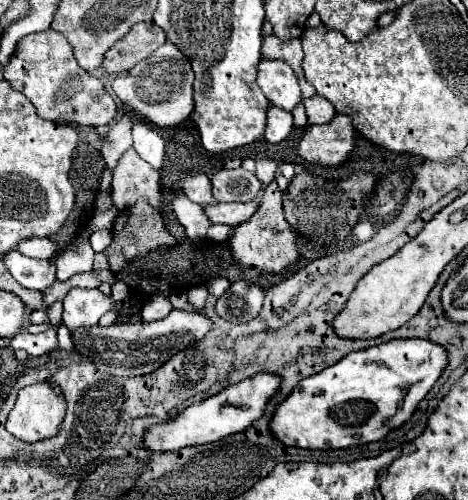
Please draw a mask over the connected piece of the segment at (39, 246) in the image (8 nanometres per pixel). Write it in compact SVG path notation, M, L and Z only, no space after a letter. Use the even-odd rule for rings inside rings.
M30 237L26 241L18 241L16 249L22 255L34 257L34 259L52 259L54 255L60 253L56 243L52 243L50 239L44 239L44 237Z

